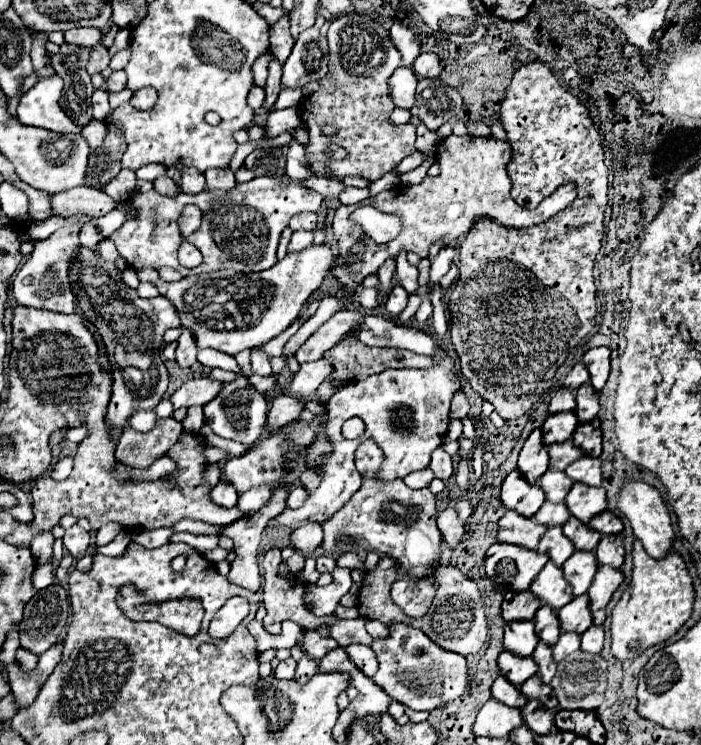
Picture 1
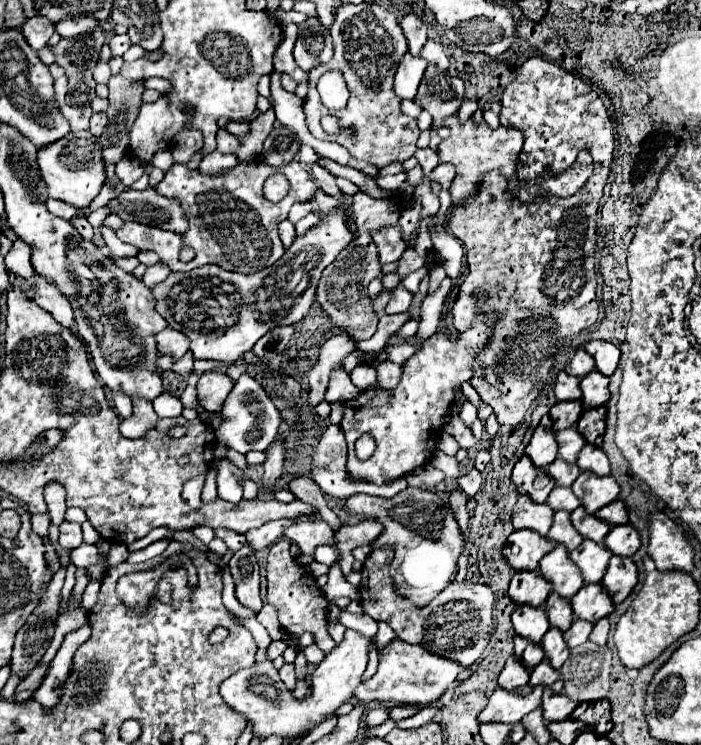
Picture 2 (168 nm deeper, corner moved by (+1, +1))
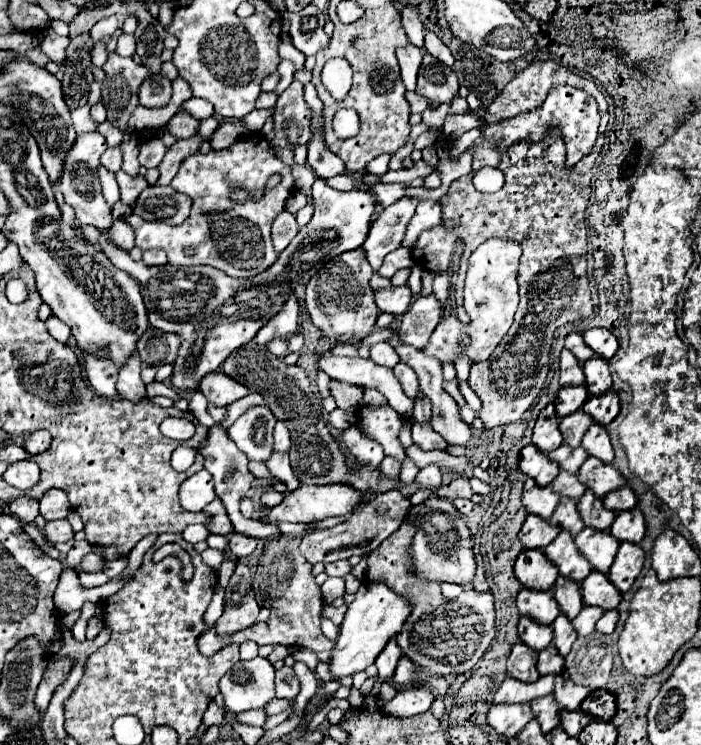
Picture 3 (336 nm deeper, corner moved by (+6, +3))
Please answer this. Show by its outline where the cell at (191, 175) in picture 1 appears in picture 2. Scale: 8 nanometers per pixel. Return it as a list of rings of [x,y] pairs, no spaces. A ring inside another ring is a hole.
[[[182,130],[182,134],[174,138],[170,150],[178,164],[186,164],[192,158],[192,154],[200,148],[202,148],[202,134],[198,134],[198,130]]]

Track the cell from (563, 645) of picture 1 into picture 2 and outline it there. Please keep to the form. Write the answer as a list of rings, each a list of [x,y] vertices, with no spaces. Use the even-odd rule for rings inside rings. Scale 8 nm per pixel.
[[[574,618],[572,626],[564,632],[564,638],[566,638],[568,646],[570,646],[570,648],[576,648],[576,646],[584,644],[584,642],[588,640],[590,632],[592,632],[592,626],[594,626],[592,622],[582,622],[580,618]]]

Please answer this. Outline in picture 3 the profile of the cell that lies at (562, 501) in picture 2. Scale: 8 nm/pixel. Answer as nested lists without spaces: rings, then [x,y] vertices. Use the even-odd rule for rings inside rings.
[[[559,472],[557,478],[549,484],[549,488],[553,488],[553,492],[557,492],[559,496],[567,496],[573,500],[579,500],[583,496],[583,492],[587,490],[585,484],[581,484],[577,480],[577,476],[569,474],[569,472]]]

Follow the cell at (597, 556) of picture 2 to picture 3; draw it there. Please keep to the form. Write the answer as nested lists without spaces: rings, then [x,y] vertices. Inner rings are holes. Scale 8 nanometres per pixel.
[[[583,528],[575,536],[575,544],[579,552],[589,560],[591,568],[603,574],[607,574],[607,570],[611,568],[619,548],[619,540],[613,540],[613,536],[609,536],[609,530],[597,532],[593,528]]]

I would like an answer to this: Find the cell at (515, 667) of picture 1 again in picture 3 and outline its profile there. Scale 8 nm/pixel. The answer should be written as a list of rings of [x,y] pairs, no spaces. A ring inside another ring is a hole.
[[[519,620],[517,628],[519,628],[519,640],[535,652],[545,650],[553,640],[551,626],[537,626],[533,624],[533,620]]]

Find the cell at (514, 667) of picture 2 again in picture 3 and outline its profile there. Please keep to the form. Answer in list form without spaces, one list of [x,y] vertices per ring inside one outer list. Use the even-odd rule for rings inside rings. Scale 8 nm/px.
[[[515,644],[511,648],[509,660],[507,660],[507,676],[517,678],[521,682],[537,682],[539,672],[535,668],[537,654],[531,652],[531,648],[525,648],[525,644]]]

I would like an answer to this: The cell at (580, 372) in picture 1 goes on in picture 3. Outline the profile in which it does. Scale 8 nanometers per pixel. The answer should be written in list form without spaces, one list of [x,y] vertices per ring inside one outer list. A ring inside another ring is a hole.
[[[569,334],[567,338],[565,338],[565,348],[573,354],[573,356],[577,356],[577,360],[583,364],[583,362],[587,362],[587,360],[591,360],[593,356],[595,356],[595,352],[591,350],[591,348],[587,348],[587,344],[583,342],[583,336],[581,334]]]

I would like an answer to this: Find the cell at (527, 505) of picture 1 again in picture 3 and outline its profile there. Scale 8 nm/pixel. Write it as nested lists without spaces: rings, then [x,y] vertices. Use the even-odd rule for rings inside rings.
[[[529,444],[521,450],[519,470],[525,476],[533,478],[537,482],[537,486],[551,484],[551,480],[559,474],[557,464],[553,464],[543,452],[537,452],[537,448],[533,448],[533,444]]]

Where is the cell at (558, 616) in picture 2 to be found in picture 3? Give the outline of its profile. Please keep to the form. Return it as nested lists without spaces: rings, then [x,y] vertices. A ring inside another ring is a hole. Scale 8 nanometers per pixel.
[[[557,580],[561,584],[553,586],[553,598],[559,604],[561,614],[565,614],[569,620],[573,620],[579,610],[581,610],[581,592],[579,592],[579,584],[573,584],[571,580]]]

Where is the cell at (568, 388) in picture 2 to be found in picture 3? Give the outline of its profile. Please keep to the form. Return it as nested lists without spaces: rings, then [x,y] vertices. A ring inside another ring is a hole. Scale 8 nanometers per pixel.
[[[569,350],[561,352],[559,384],[561,386],[581,386],[581,384],[585,384],[585,376],[581,376],[581,364],[573,354],[569,354]]]

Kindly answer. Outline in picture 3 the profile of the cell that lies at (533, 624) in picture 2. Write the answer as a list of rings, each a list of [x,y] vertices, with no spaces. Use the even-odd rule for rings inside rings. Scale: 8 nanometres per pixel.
[[[523,588],[517,594],[517,610],[521,616],[529,616],[543,626],[549,626],[559,616],[557,604],[553,604],[553,596],[549,596],[549,592],[537,592],[529,588]]]

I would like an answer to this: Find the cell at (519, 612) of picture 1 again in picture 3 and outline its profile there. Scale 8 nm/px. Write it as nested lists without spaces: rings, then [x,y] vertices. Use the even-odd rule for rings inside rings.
[[[521,552],[515,562],[515,576],[523,588],[549,590],[557,580],[557,568],[545,560],[543,552]]]

